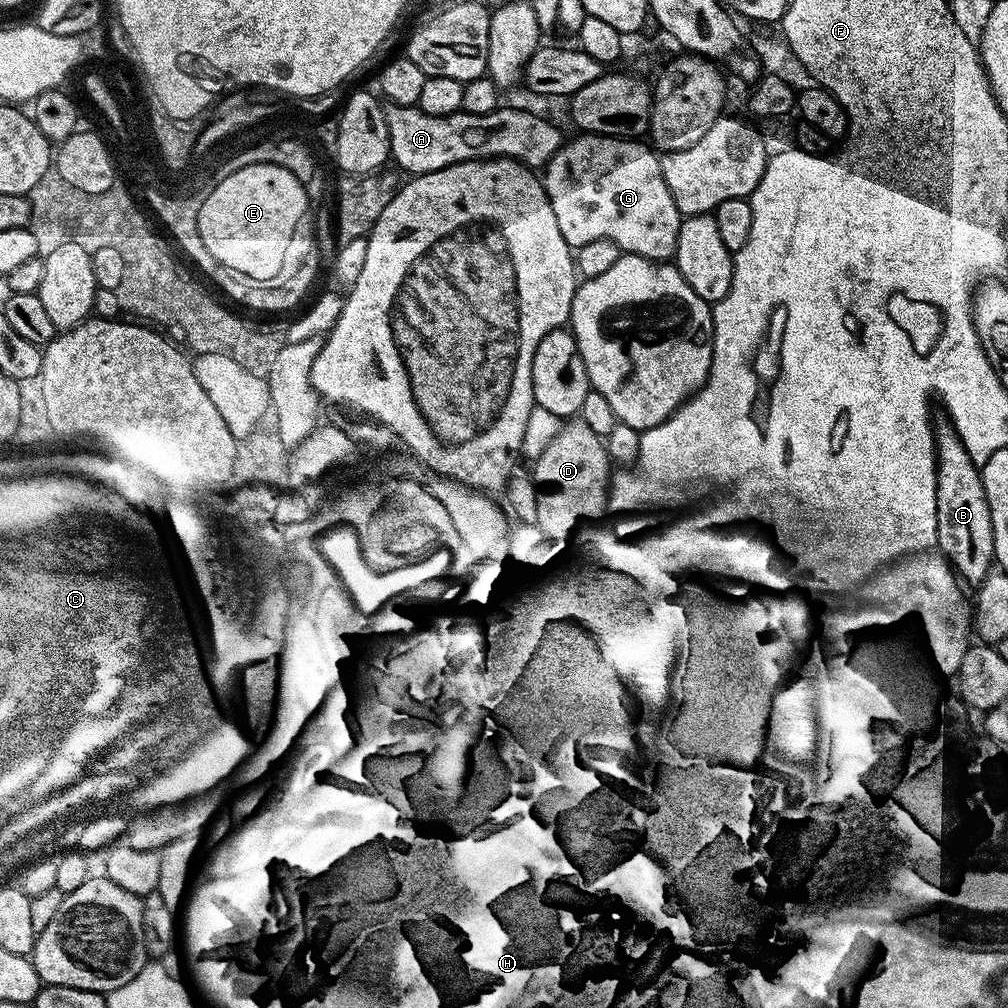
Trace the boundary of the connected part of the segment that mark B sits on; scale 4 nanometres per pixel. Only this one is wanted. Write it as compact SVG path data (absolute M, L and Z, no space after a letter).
M950 424L935 429L936 434L936 497L938 498L939 532L937 547L952 565L959 579L973 588L983 584L992 570L994 550L993 519L989 499L981 480L980 468L966 450L956 429Z

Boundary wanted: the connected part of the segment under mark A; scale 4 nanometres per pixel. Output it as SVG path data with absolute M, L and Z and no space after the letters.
M393 104L384 117L388 123L391 159L397 160L401 164L399 167L408 174L433 172L451 164L489 158L519 160L533 170L540 170L562 143L562 135L550 121L507 106L495 108L490 114L470 114L461 110L449 116L435 116L426 114L419 106L404 108L401 104Z

